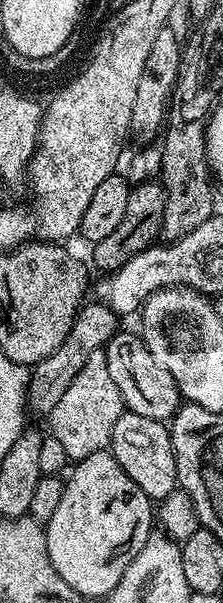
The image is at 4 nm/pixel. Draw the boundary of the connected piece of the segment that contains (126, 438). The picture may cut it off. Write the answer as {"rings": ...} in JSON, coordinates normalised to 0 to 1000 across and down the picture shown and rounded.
{"rings":[[[556,682],[507,708],[489,748],[516,756],[525,768],[543,768],[561,788],[578,788],[578,794],[596,794],[596,801],[614,801],[614,808],[632,808],[632,814],[650,814],[682,833],[731,831],[740,821],[758,821],[794,808],[767,713],[735,700]]]}

